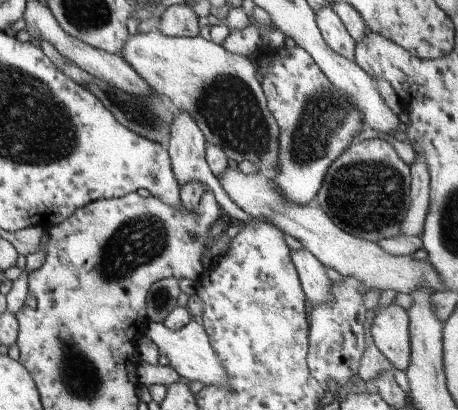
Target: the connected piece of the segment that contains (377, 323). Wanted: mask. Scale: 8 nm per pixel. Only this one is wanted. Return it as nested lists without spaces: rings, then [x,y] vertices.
[[[391,303],[376,307],[371,334],[376,348],[393,363],[394,369],[405,371],[410,364],[410,320],[406,309]]]

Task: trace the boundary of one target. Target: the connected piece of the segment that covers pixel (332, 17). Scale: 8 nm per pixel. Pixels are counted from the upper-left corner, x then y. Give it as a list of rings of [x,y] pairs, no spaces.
[[[329,4],[323,6],[315,14],[315,21],[318,25],[324,42],[339,55],[348,60],[354,61],[355,40],[348,34],[344,23],[338,14],[334,12]]]

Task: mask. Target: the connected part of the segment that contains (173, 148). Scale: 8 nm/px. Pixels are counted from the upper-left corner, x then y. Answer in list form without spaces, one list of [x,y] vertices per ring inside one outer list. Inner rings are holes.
[[[188,112],[174,114],[167,150],[179,186],[192,180],[205,186],[218,182],[206,162],[206,144],[204,133]]]

